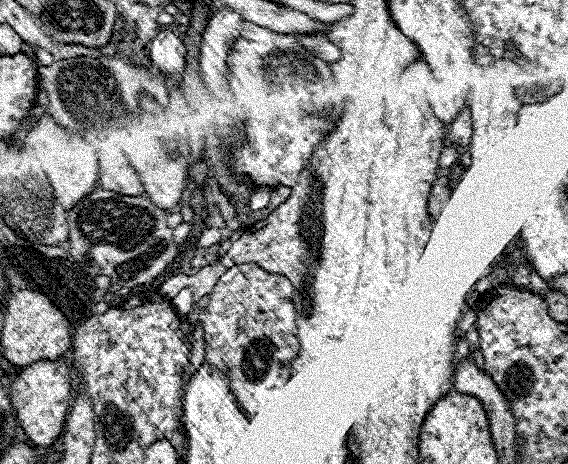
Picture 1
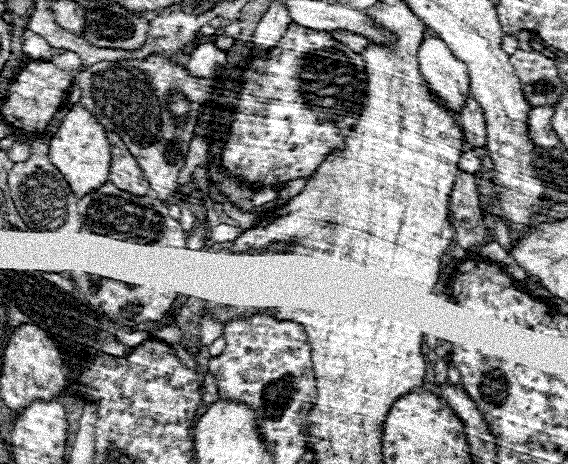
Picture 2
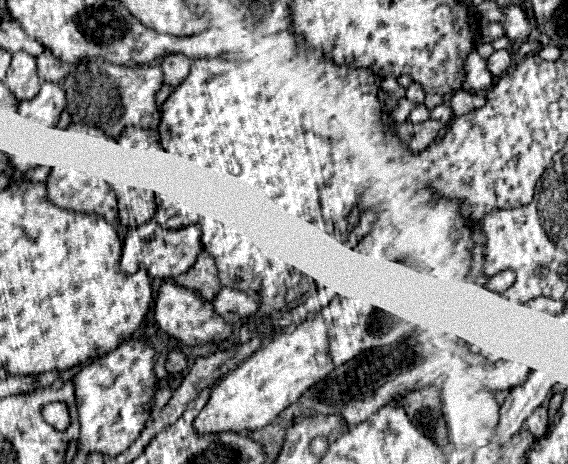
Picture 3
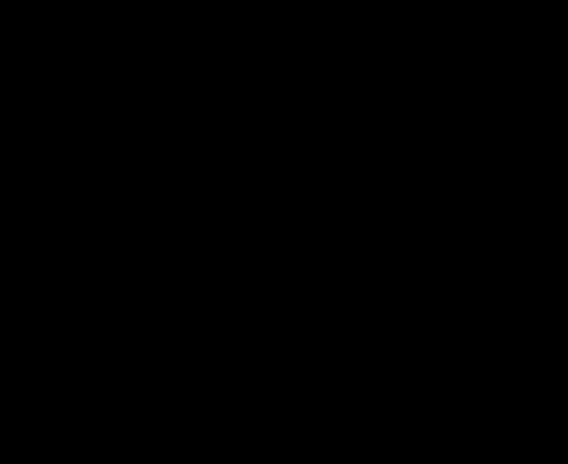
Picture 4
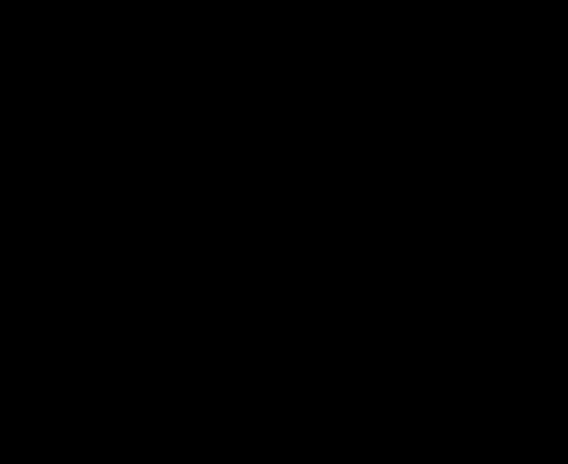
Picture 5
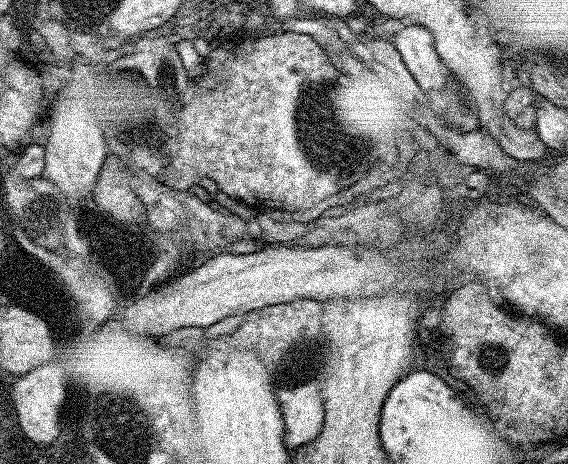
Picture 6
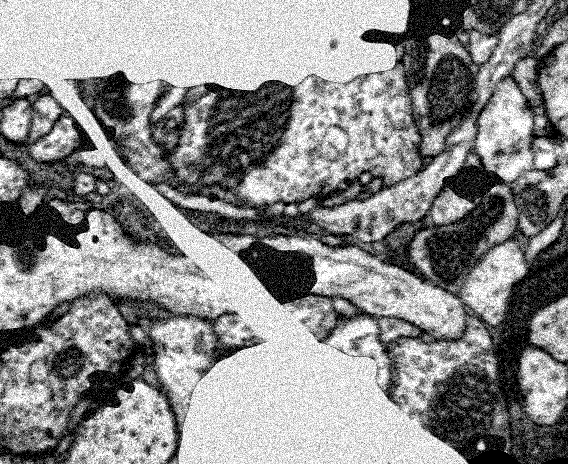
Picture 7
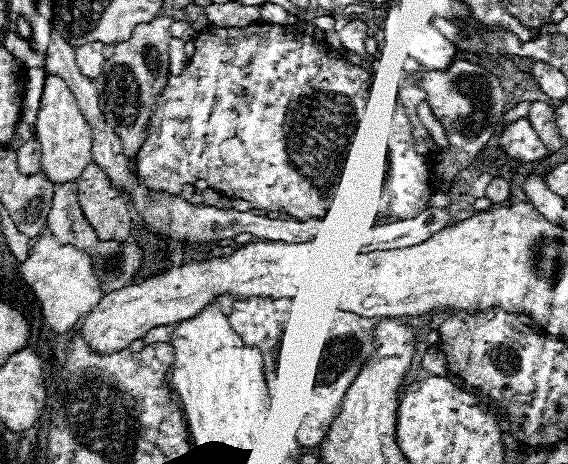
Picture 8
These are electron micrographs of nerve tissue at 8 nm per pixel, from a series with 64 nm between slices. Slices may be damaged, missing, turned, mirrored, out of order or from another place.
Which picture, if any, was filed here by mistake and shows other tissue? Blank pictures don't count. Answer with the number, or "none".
3

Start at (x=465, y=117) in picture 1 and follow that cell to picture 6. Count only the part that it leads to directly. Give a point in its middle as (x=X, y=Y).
(x=455, y=106)

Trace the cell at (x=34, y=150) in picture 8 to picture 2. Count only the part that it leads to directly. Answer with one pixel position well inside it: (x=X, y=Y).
(x=20, y=152)

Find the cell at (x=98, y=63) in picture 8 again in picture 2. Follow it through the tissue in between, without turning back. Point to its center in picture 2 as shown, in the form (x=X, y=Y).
(x=72, y=17)

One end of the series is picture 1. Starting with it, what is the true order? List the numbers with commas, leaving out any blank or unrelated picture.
1, 2, 6, 7, 8

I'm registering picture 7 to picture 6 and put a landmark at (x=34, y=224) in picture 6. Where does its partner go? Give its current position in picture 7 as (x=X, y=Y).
(x=543, y=214)

